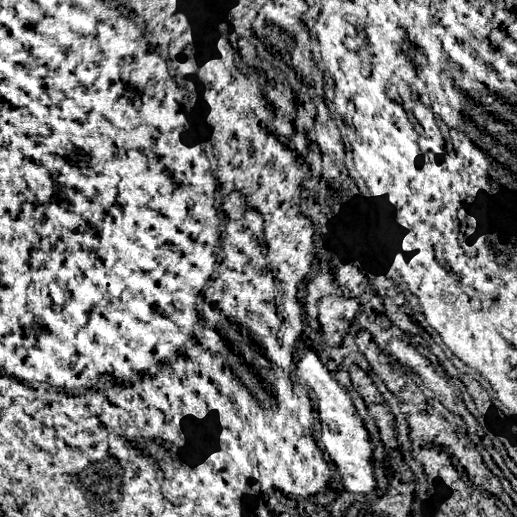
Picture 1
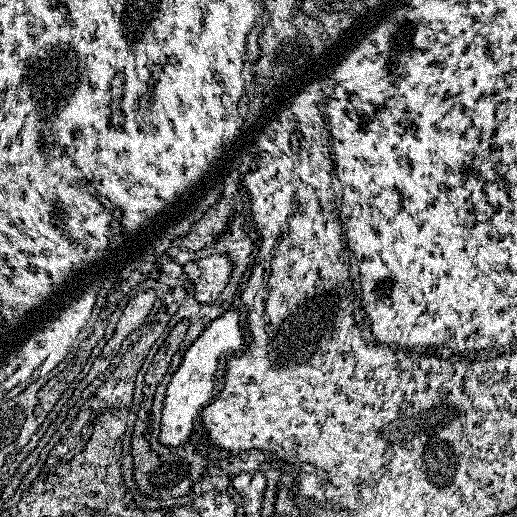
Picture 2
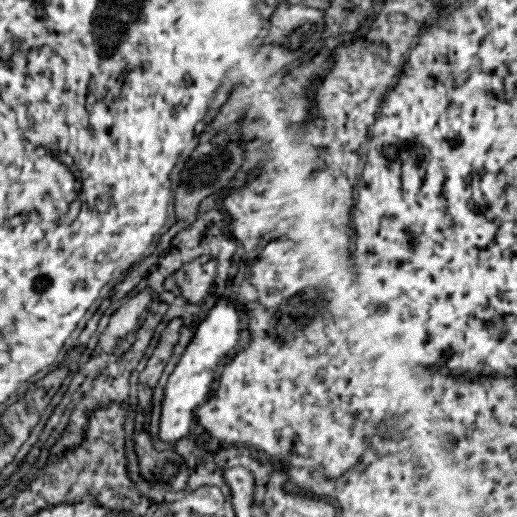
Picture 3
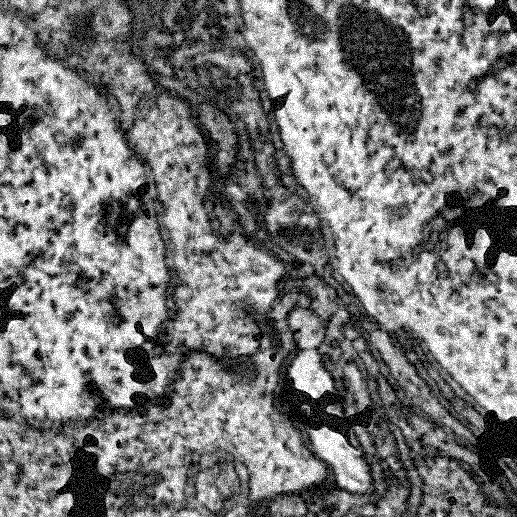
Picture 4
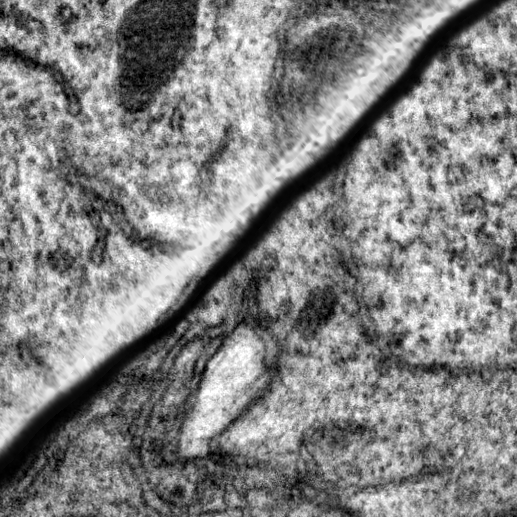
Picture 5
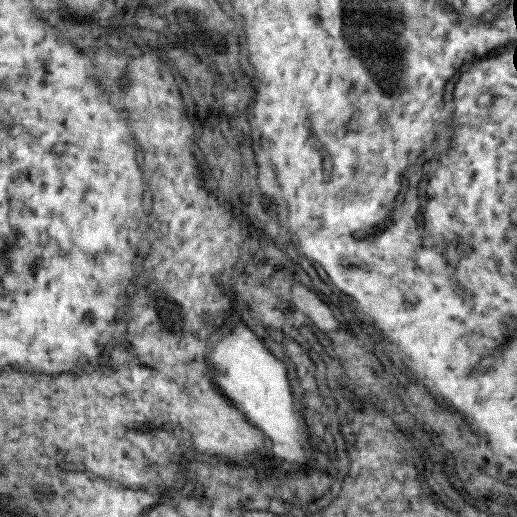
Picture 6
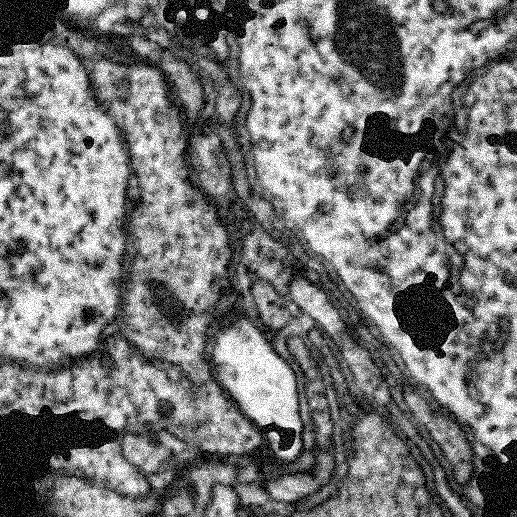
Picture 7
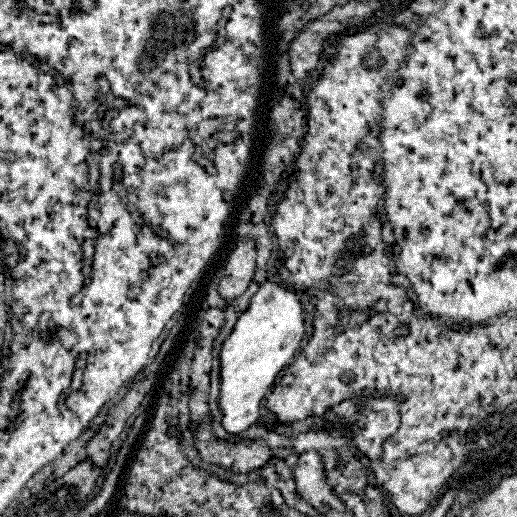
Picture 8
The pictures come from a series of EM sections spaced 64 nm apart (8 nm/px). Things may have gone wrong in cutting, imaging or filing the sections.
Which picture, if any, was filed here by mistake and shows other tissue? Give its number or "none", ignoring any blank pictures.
none

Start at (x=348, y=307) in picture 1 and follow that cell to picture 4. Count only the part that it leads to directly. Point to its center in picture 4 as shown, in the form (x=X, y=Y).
(x=310, y=333)

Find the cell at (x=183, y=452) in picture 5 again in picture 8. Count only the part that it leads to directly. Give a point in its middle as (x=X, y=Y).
(x=265, y=337)

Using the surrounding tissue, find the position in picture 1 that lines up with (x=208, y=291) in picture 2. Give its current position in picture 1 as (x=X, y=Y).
(x=326, y=330)

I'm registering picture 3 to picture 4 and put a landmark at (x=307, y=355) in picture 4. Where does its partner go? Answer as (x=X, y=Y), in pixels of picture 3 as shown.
(x=229, y=305)

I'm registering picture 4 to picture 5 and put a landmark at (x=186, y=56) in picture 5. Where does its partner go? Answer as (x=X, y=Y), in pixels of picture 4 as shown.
(x=349, y=82)

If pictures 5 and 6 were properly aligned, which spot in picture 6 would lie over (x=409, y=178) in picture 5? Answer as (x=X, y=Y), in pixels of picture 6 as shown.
(x=82, y=183)

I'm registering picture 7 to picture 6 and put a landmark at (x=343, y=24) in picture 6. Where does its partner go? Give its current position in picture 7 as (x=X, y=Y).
(x=337, y=33)

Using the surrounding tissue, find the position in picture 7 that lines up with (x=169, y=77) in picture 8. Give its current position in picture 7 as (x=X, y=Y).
(x=363, y=87)

